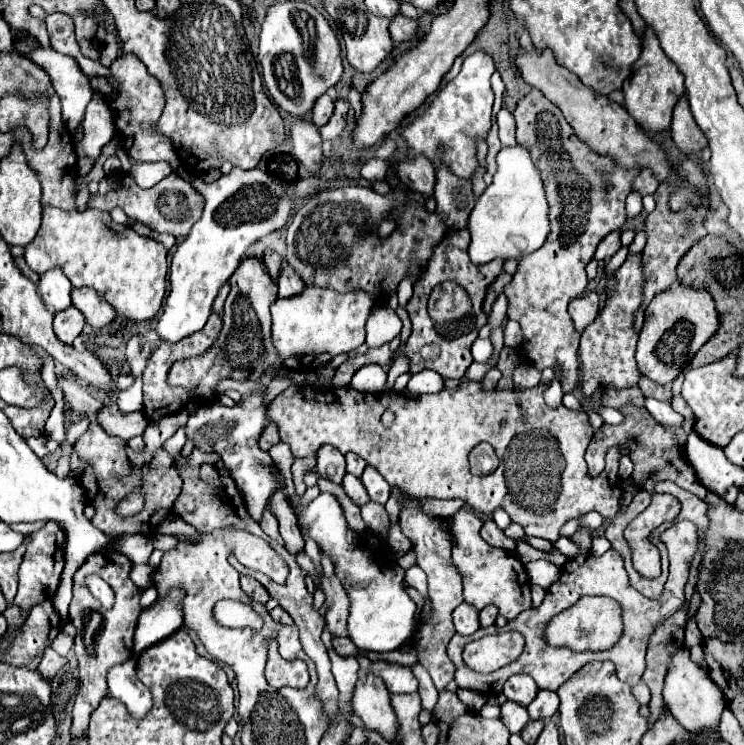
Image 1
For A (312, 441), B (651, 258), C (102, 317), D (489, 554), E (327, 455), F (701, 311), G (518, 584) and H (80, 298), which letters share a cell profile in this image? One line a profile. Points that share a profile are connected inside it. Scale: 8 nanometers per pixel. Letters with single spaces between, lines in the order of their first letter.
A
B
C H
D G
E
F

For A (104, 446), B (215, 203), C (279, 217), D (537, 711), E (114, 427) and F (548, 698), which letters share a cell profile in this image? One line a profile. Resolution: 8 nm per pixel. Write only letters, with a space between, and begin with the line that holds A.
A
B C
D F
E

